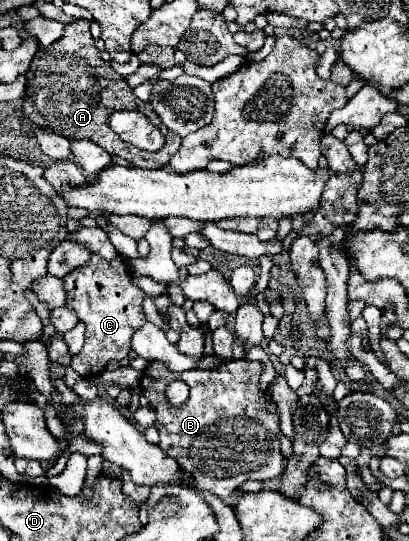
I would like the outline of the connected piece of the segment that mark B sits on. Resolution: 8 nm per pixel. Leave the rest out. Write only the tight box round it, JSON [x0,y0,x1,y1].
[141,361,285,499]

